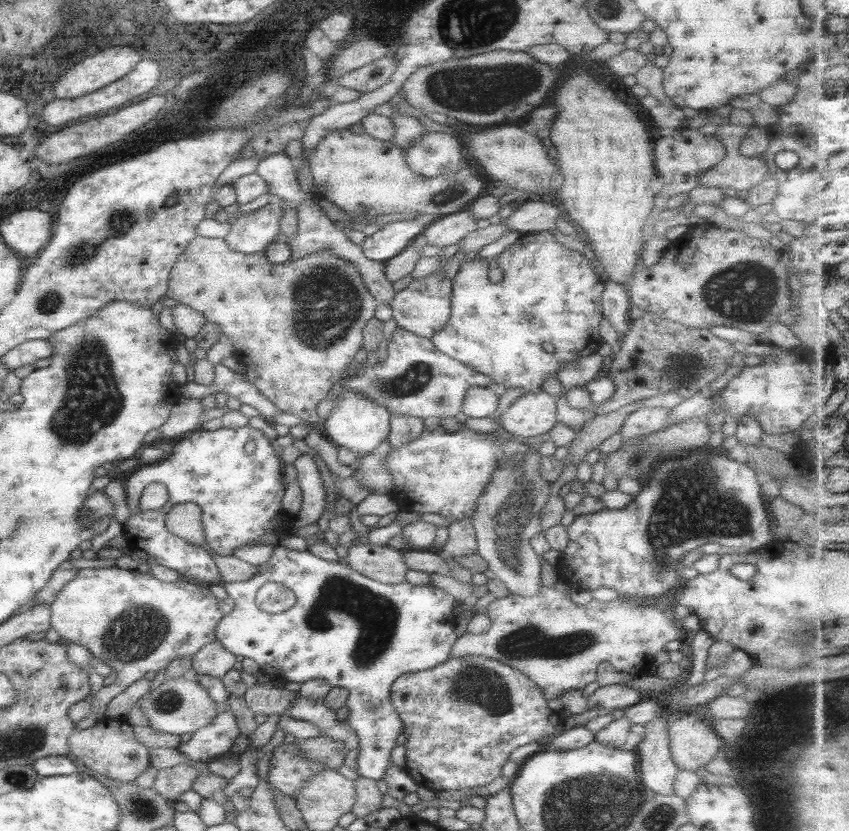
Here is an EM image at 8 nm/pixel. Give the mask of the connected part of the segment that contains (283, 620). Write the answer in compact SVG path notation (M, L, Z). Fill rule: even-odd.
M273 545L273 553L267 561L257 565L256 573L243 582L221 582L222 586L227 594L227 597L233 599L233 607L229 614L223 615L219 620L219 623L215 626L215 639L217 643L225 649L226 652L233 654L235 657L249 658L257 664L259 671L263 675L267 675L271 680L282 680L283 682L305 682L305 681L325 681L329 686L338 686L339 688L345 688L348 695L346 696L346 703L344 706L349 708L349 716L345 719L345 724L349 726L349 730L353 730L355 736L357 736L358 754L355 758L357 764L357 770L359 777L368 778L369 780L378 781L382 778L383 773L390 767L391 759L389 759L389 752L391 748L395 748L395 740L397 736L403 731L403 723L395 712L395 709L391 706L389 698L391 683L406 673L415 673L423 670L429 670L433 666L437 667L448 659L449 652L451 652L451 645L457 639L455 636L455 617L452 614L452 607L454 605L454 598L437 588L433 588L431 585L424 586L412 586L407 581L403 580L399 584L395 583L380 583L370 578L351 570L349 566L342 565L337 562L330 562L317 558L309 552L299 552L296 550L287 549L281 545ZM265 582L277 582L281 586L288 588L295 595L295 604L285 609L285 612L280 614L266 614L259 612L254 604L254 597L256 591L265 584ZM375 706L373 711L369 711L369 707Z

